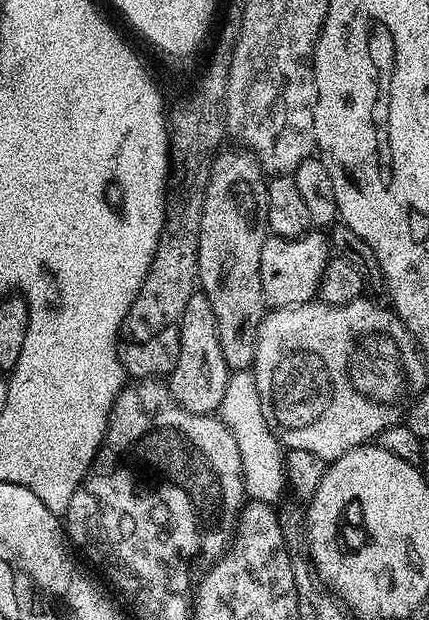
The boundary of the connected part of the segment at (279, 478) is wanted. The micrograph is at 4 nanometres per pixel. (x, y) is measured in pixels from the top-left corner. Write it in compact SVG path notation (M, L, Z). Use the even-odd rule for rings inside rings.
M236 369L228 376L225 399L221 399L217 413L225 427L233 431L233 439L237 439L237 451L241 451L246 496L250 500L274 506L275 501L282 499L283 489L285 493L285 449L275 438L269 423L265 423L265 415L261 411L261 395L257 391L257 379L251 369Z

